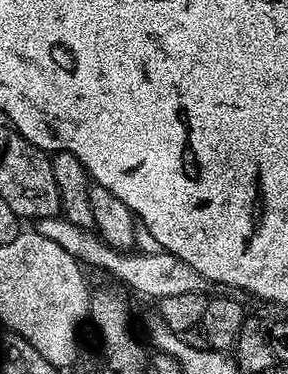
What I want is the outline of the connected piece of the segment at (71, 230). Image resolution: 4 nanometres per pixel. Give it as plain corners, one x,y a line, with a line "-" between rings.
61,215
45,217
37,221
36,231
48,238
49,241
56,242
64,250
78,260
81,265
91,264
94,268
103,268
110,275
142,296
147,296
151,302
157,302
164,298
172,298
175,294
211,293
214,285
210,280
204,278
193,270
180,258
176,258
171,252
165,250
153,250
154,252
138,252
139,250
119,250
110,247
97,231
89,228
81,228
72,222
68,222

